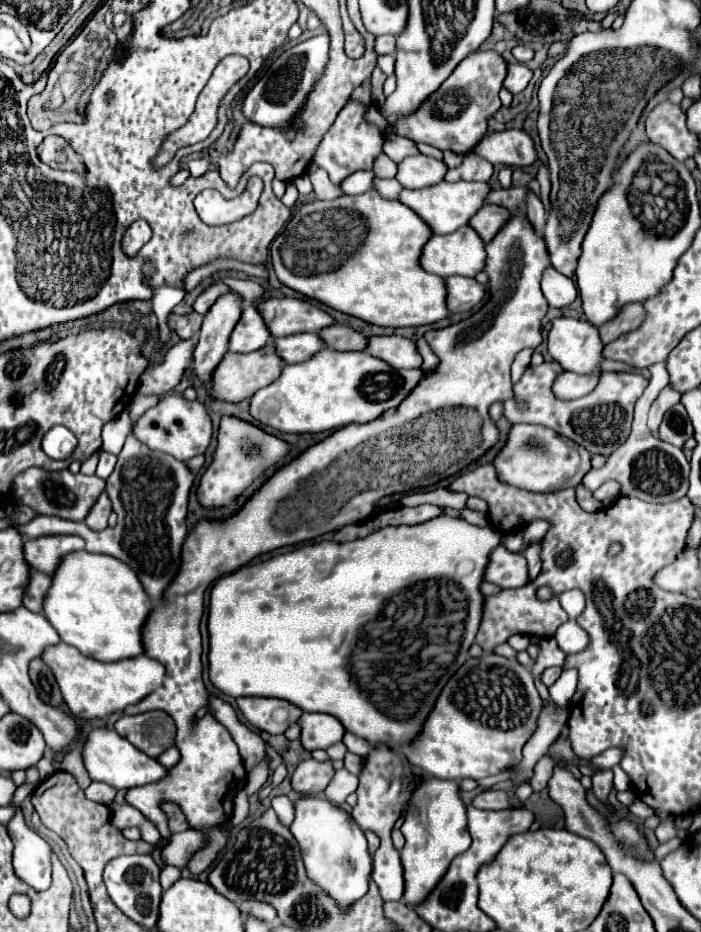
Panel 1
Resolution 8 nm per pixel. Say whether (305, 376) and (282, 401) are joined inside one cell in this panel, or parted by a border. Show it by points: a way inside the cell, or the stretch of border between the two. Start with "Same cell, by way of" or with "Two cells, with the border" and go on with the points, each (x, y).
Same cell, by way of (280, 398)

